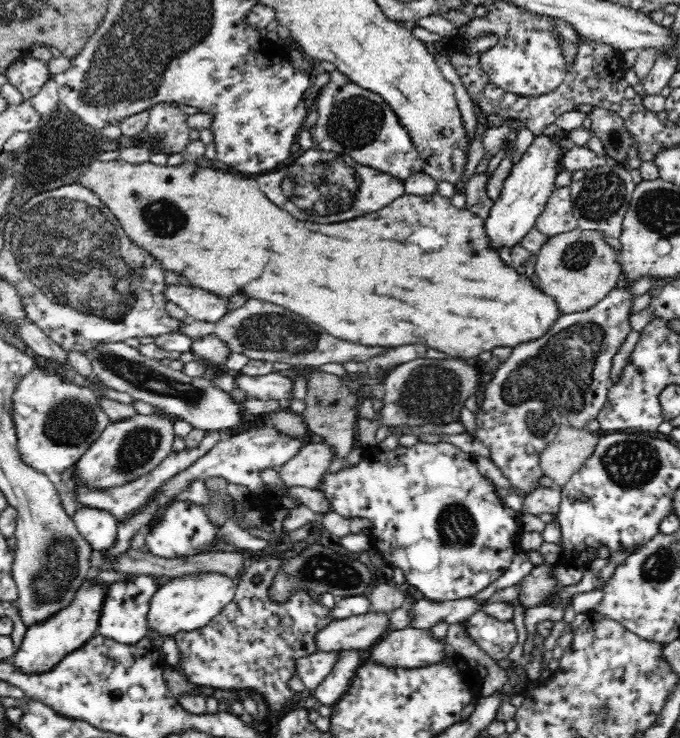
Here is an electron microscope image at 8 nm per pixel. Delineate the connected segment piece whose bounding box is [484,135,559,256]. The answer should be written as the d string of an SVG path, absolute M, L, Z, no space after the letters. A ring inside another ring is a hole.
M543 135L536 136L531 148L523 154L520 162L512 167L499 197L493 201L489 215L484 219L485 239L488 240L489 248L498 256L502 248L514 250L532 232L546 206L548 196L555 190L555 161L559 148L553 146L552 140L553 138Z

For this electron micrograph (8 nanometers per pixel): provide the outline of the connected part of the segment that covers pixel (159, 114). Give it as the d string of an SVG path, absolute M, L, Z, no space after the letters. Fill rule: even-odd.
M160 102L148 112L148 134L161 140L155 149L168 154L182 152L190 142L191 129L188 126L189 116L180 102Z

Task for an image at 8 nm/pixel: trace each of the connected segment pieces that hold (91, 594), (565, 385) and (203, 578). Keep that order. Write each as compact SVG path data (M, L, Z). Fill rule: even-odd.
M90 580L84 582L83 588L80 588L72 604L66 609L61 609L54 616L26 629L18 650L5 662L12 665L20 675L32 676L52 672L70 652L81 648L90 636L97 634L103 595L102 588L91 586Z
M616 287L588 310L556 316L552 328L548 328L540 338L518 344L512 356L508 356L500 363L500 368L495 370L494 378L485 389L482 408L475 416L475 438L488 446L493 463L515 488L529 493L542 487L545 474L541 467L541 456L553 439L554 431L563 421L586 428L585 424L590 420L595 421L598 411L607 403L608 393L612 388L612 357L631 331L628 319L633 299L630 288Z
M203 573L194 577L176 577L158 587L152 596L147 615L148 634L156 634L162 642L176 638L183 632L192 632L208 626L220 615L237 594L237 579L219 573Z

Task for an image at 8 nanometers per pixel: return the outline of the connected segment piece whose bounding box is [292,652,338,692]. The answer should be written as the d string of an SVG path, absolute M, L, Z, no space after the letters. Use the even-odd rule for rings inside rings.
M316 652L292 661L294 662L294 675L300 678L307 692L315 690L328 676L330 668L336 663L337 654L337 652L332 654Z

